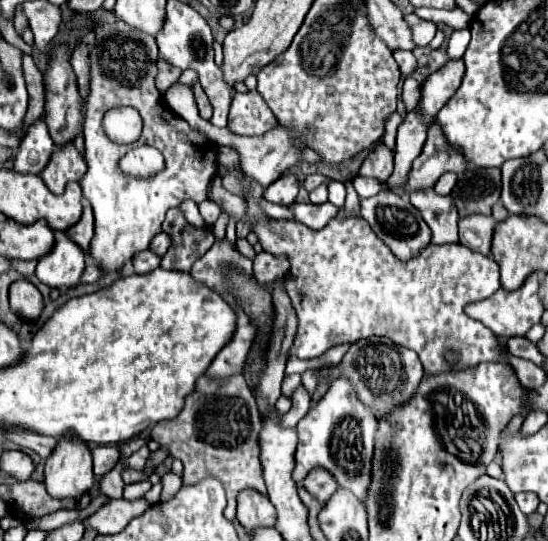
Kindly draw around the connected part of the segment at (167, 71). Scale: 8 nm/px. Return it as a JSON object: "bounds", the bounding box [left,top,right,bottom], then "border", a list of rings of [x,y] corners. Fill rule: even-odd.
{"bounds":[155,58,181,94],"border":[[[163,58],[157,60],[157,70],[159,72],[155,78],[155,86],[161,90],[161,94],[165,94],[165,90],[177,82],[177,78],[181,76],[181,70],[173,70],[173,66],[169,66]]]}

